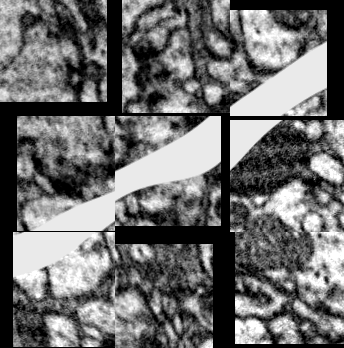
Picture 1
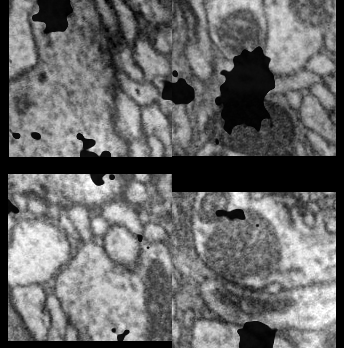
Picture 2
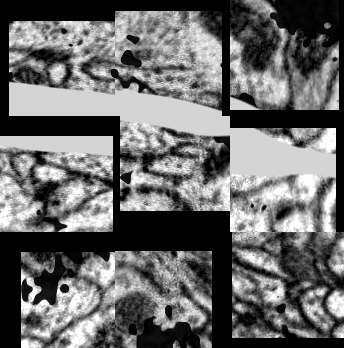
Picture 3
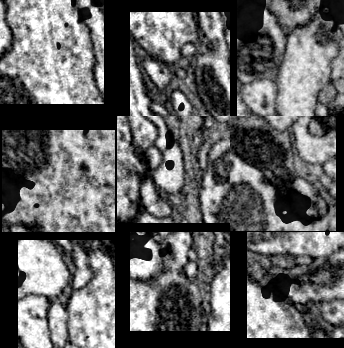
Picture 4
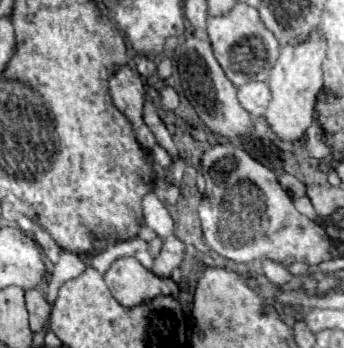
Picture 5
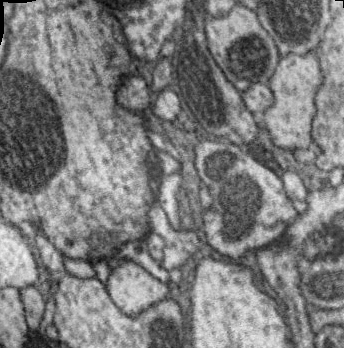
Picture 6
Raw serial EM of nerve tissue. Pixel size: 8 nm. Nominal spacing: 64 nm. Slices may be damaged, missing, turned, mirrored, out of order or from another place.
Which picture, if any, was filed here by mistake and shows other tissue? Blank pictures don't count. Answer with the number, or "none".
3

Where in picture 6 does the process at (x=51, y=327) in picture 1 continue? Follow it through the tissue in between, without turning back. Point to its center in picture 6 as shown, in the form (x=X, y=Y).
(x=4, y=316)

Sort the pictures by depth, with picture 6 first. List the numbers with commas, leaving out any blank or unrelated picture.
6, 5, 4, 2, 1

